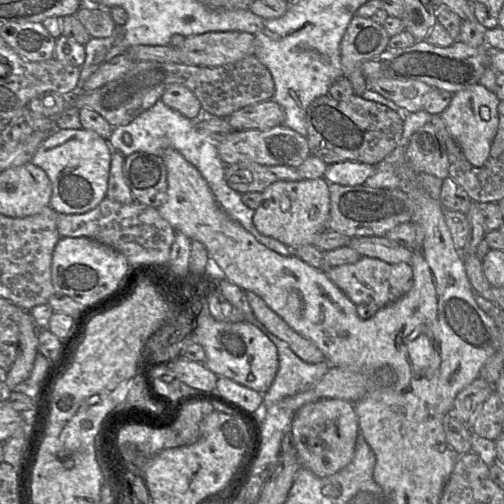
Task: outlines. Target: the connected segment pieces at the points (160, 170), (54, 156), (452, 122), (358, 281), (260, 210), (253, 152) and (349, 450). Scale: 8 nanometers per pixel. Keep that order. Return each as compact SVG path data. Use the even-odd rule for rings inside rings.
M134 152L125 157L123 173L135 202L158 208L165 201L167 171L161 157Z
M55 129L40 145L31 163L44 170L52 184L50 207L58 214L82 214L106 198L112 148L92 130Z
M477 83L453 94L448 107L440 114L464 156L475 167L482 167L489 157L492 142L498 131L499 102L494 92Z
M361 257L355 263L336 266L325 273L355 305L363 304L375 312L407 294L414 284L410 264L389 264L370 257Z
M324 178L276 181L262 192L253 224L263 235L274 238L290 249L313 245L316 235L326 231L330 212L329 183Z
M285 125L268 130L233 131L225 140L216 144L219 157L225 165L249 161L267 166L298 168L309 156L307 138Z
M323 398L303 405L294 415L291 434L301 468L327 477L345 468L353 459L359 433L354 404L342 399Z

